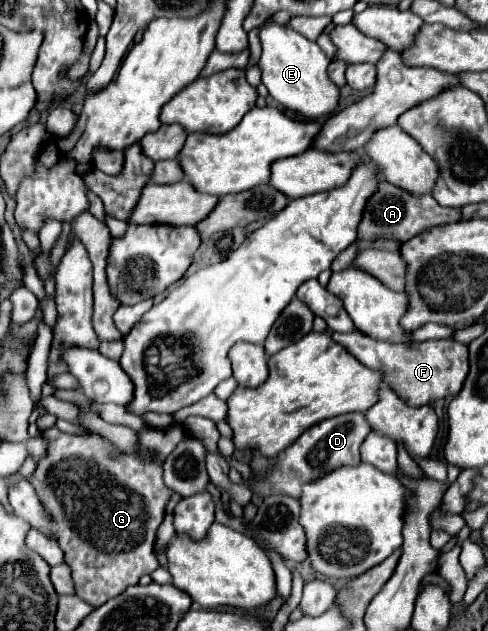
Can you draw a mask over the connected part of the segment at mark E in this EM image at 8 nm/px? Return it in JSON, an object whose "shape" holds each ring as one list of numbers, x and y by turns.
{"shape":[[279,24,263,26,261,28,261,72,263,72,263,84,267,86,269,94,287,110,307,118,307,120,321,120,335,112,339,106,341,90,339,86,329,78,327,68,331,60,325,56,325,52,317,46,317,42,311,42,303,38,299,32,289,30]]}

